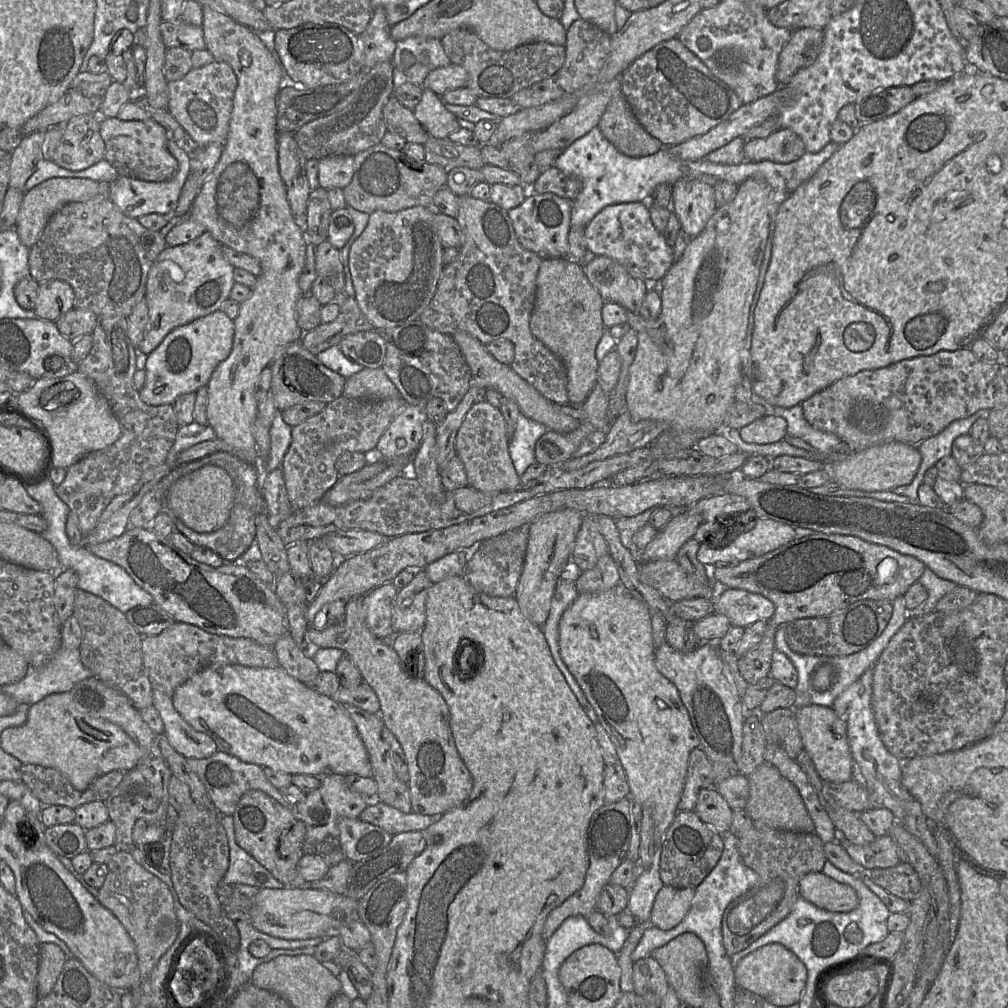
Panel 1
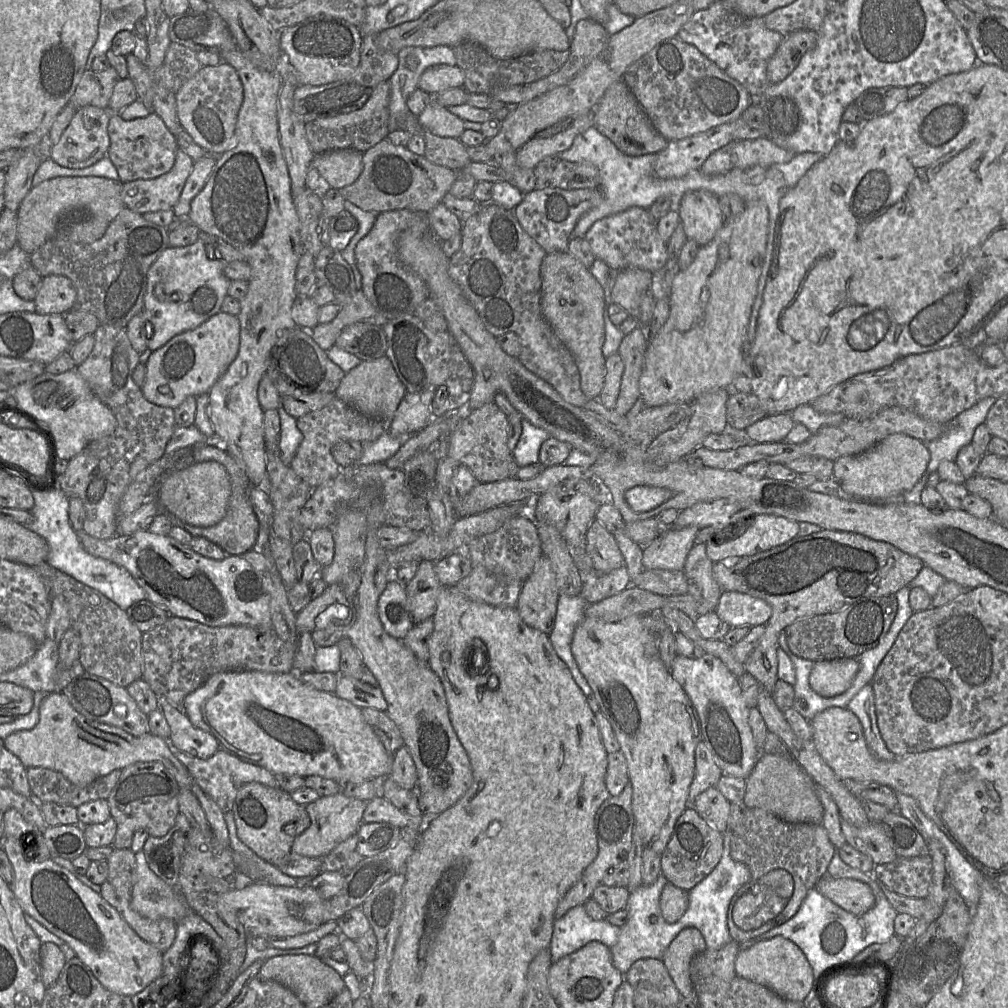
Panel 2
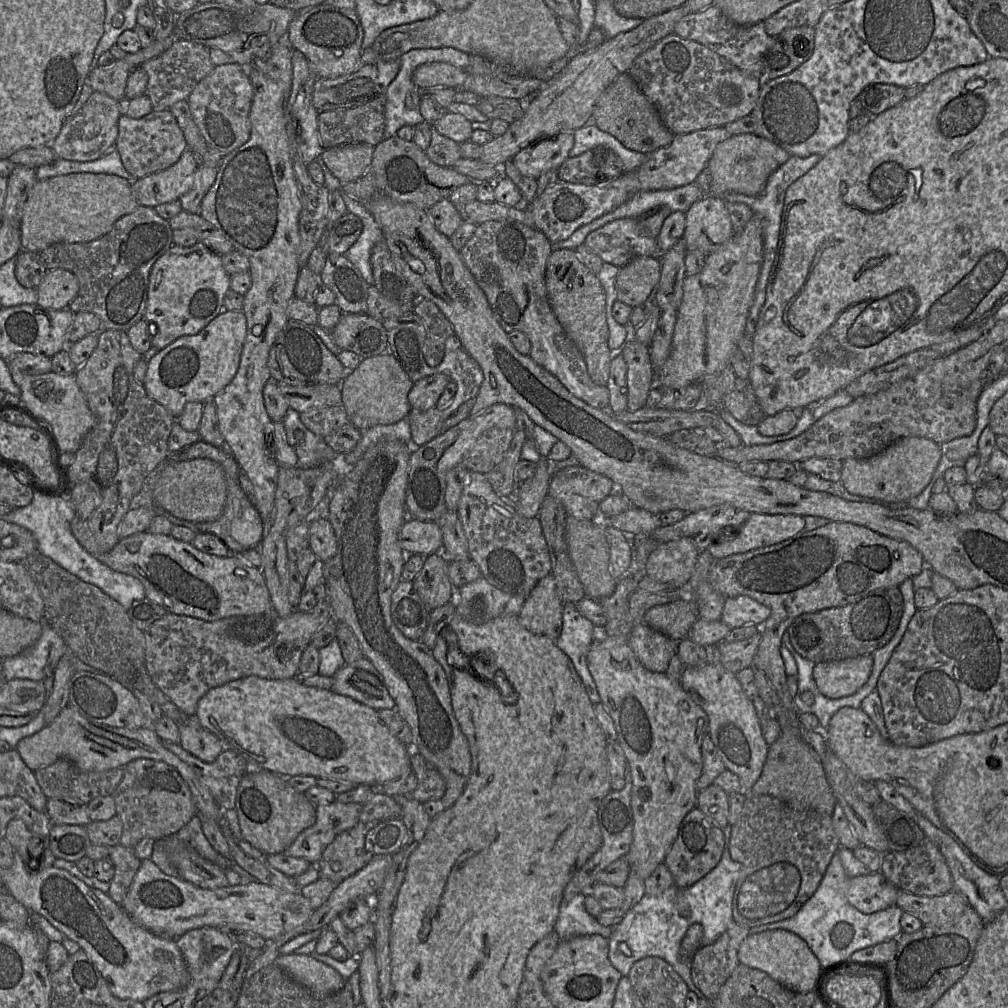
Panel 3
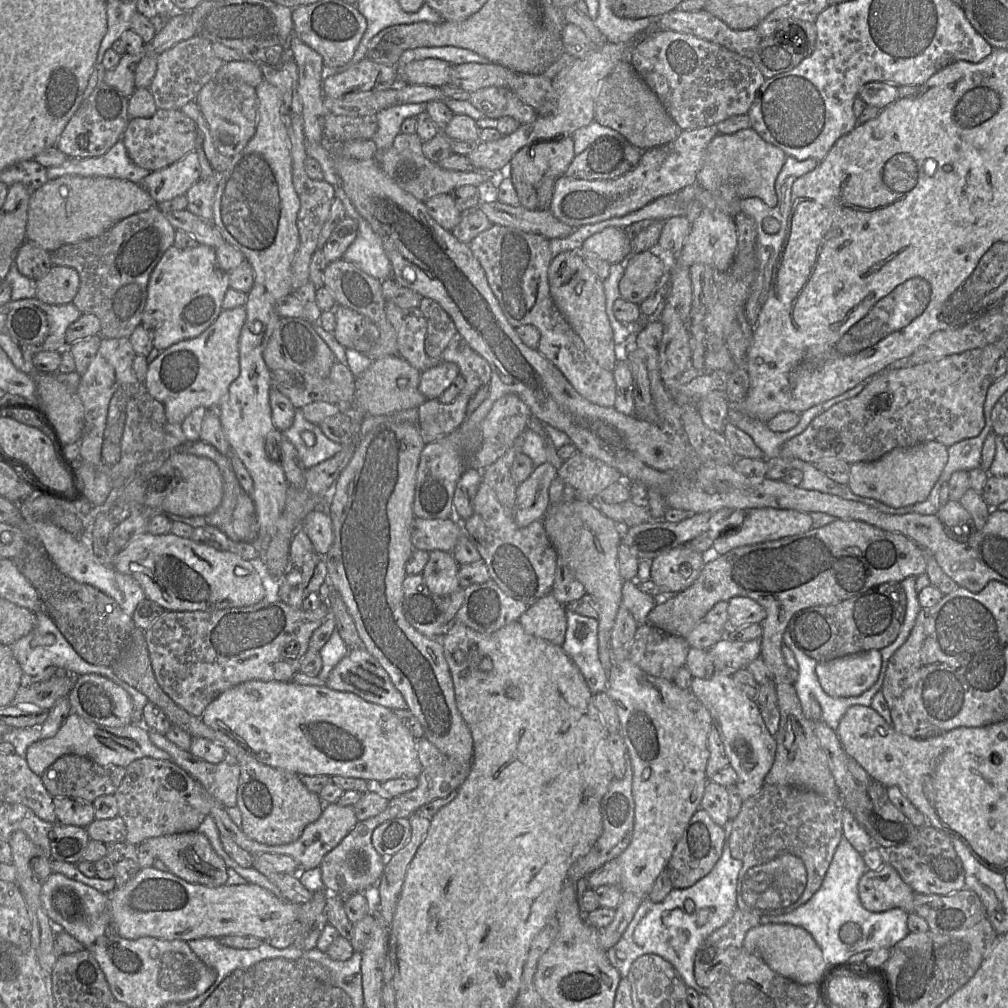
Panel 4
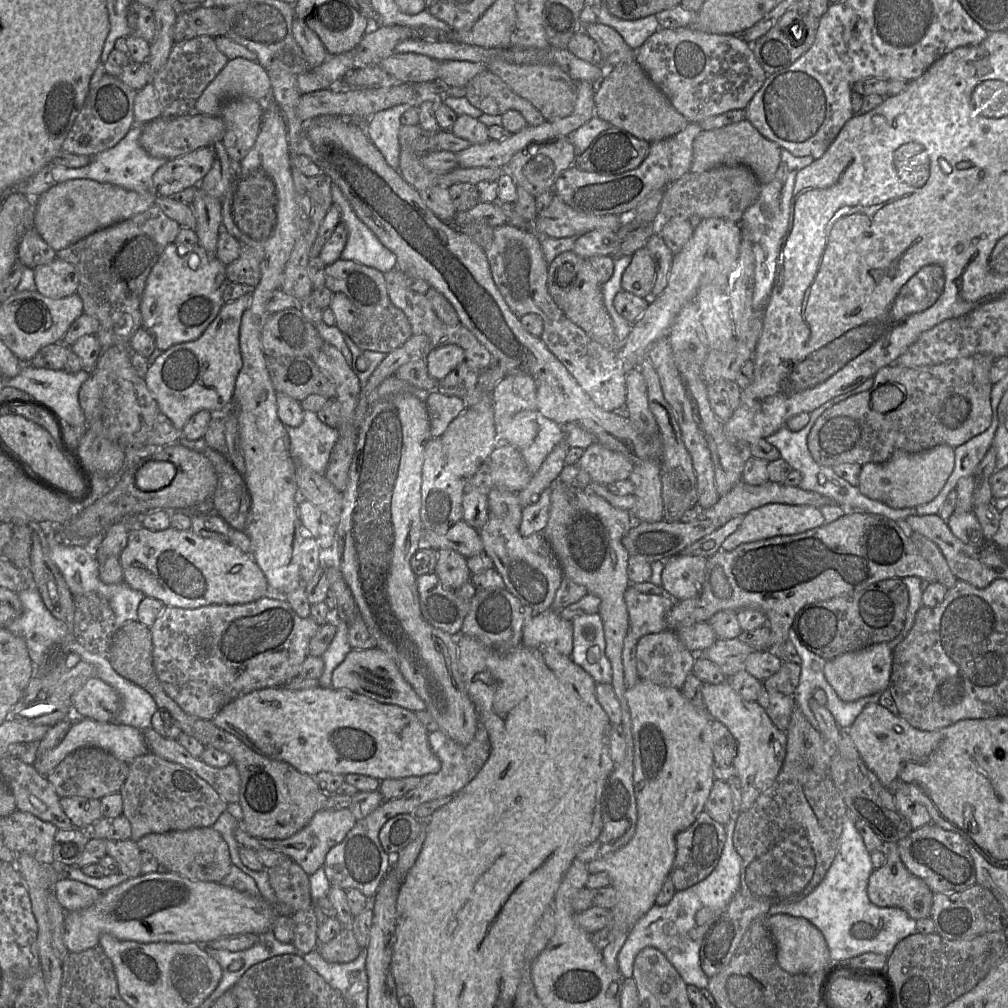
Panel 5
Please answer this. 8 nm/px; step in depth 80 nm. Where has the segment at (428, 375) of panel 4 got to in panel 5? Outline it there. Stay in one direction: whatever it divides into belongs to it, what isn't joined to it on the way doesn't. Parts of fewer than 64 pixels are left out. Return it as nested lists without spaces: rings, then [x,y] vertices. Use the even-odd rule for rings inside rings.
[[[457,345],[440,346],[426,357],[429,375],[439,383],[453,371],[466,365],[464,350]]]

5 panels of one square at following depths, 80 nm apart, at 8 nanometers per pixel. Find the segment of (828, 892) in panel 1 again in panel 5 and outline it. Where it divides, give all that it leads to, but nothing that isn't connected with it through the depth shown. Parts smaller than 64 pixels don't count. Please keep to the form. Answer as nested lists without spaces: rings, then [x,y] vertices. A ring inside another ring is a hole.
[[[884,843],[884,852],[887,856],[886,863],[874,869],[868,879],[869,900],[878,907],[898,907],[915,920],[929,917],[934,893],[922,879],[905,867],[899,856],[898,843]]]

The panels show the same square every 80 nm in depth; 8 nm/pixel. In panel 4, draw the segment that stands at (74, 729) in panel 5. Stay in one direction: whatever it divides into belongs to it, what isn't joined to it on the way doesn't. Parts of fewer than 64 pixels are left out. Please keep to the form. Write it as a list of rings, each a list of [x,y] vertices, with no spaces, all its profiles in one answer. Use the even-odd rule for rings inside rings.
[[[74,712],[68,715],[54,737],[40,739],[32,743],[27,749],[25,760],[30,769],[41,776],[51,764],[66,754],[86,756],[100,765],[117,765],[124,768],[134,760],[143,757],[171,760],[167,752],[151,742],[149,729],[143,724],[131,723],[121,727],[108,727],[96,724]]]

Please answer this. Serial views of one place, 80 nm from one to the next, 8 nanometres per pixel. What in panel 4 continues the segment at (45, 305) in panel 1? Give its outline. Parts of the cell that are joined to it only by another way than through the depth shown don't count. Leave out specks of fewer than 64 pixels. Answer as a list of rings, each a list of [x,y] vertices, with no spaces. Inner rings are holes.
[[[52,265],[49,272],[36,282],[36,298],[49,305],[71,303],[79,286],[80,277],[75,269]]]

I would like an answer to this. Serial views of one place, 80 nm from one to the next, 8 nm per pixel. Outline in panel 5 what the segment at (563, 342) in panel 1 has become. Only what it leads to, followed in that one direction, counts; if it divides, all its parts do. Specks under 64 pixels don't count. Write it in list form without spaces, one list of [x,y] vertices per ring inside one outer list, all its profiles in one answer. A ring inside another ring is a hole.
[[[573,251],[559,255],[548,267],[548,286],[554,302],[570,321],[604,347],[615,351],[620,350],[605,306],[603,285],[590,265],[589,259],[582,258]]]

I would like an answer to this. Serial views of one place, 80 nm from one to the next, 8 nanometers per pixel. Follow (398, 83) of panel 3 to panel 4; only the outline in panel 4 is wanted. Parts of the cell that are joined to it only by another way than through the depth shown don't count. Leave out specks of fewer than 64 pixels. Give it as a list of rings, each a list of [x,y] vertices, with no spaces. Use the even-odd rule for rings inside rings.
[[[442,46],[420,47],[407,50],[401,55],[397,65],[403,67],[412,61],[426,58],[441,59],[451,65],[464,63],[490,63],[488,59],[471,50],[455,46]],[[424,103],[396,105],[379,111],[376,114],[378,128],[372,137],[377,147],[377,153],[392,146],[395,137],[400,133],[401,124],[406,118],[417,117],[423,111],[425,111]]]

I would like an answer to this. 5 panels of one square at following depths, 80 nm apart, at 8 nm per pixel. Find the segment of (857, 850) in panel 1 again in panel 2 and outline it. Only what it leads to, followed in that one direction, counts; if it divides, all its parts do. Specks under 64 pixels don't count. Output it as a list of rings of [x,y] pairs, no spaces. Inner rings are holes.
[[[841,817],[840,821],[846,843],[869,856],[875,865],[890,863],[898,858],[881,823],[869,822],[857,827]]]

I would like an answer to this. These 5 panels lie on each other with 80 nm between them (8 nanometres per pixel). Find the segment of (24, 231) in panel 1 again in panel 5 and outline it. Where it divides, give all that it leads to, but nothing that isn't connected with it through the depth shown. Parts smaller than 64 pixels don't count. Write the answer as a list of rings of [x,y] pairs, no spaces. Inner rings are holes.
[[[86,178],[56,183],[33,200],[33,228],[56,252],[118,222],[143,213],[156,204],[155,192],[136,192]]]

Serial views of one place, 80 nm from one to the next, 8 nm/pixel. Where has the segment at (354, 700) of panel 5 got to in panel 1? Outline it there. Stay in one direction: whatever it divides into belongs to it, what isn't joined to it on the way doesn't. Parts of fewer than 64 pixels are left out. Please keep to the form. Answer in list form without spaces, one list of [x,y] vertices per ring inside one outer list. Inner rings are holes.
[[[220,664],[207,667],[193,675],[172,695],[175,709],[196,731],[209,735],[218,751],[239,760],[268,767],[291,775],[358,774],[372,776],[367,749],[345,706],[333,697],[320,694],[290,676],[282,667],[257,668]]]

